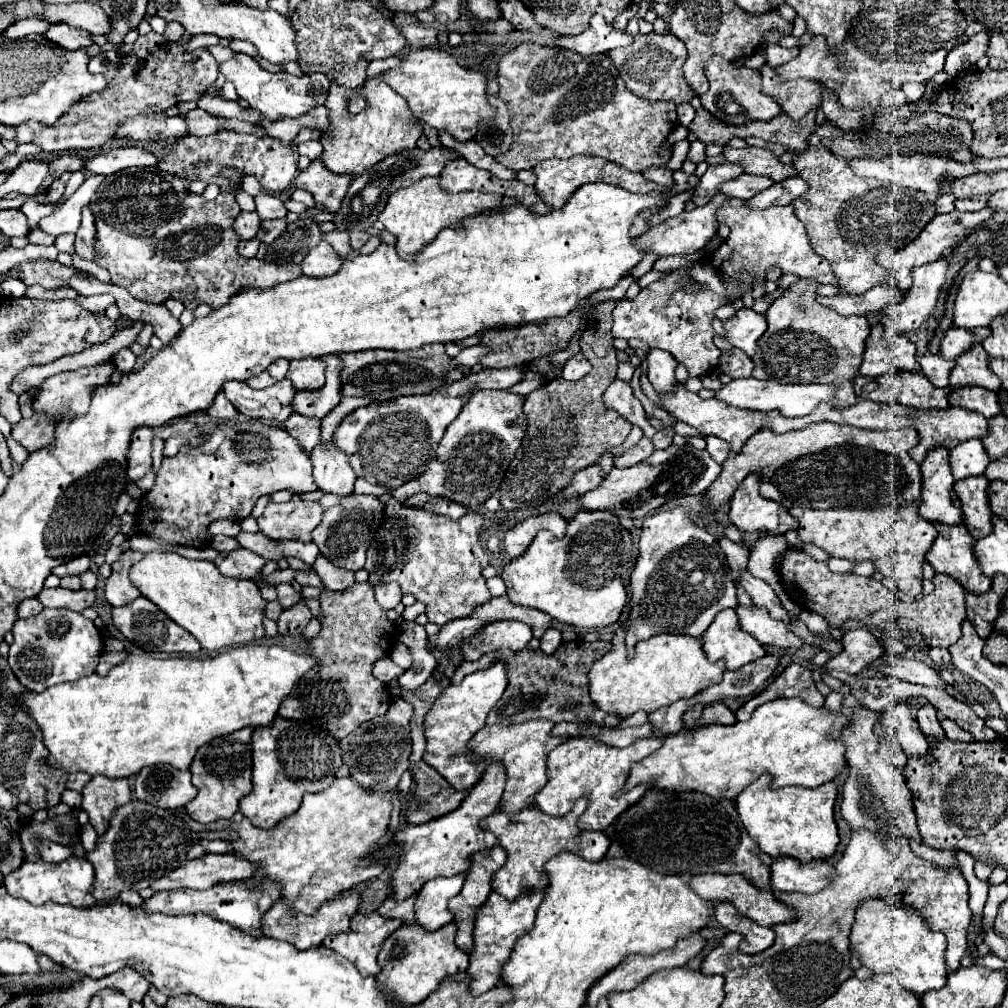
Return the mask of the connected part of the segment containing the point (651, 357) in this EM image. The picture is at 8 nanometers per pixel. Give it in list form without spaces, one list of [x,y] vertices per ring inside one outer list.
[[[650,348],[646,352],[646,362],[648,362],[648,380],[652,382],[656,392],[672,390],[674,384],[676,384],[674,368],[678,366],[674,356],[670,356],[670,352]]]

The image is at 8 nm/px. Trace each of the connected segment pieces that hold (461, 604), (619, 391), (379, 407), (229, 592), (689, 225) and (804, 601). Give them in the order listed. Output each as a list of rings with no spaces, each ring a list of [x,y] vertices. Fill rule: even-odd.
[[[390,498],[368,548],[368,582],[374,586],[396,580],[402,592],[410,592],[416,600],[426,604],[428,620],[438,626],[444,626],[454,618],[470,616],[476,606],[486,604],[486,600],[492,598],[486,580],[482,578],[482,570],[490,564],[490,554],[480,544],[482,524],[484,514],[478,512],[468,512],[462,518],[452,520]]]
[[[618,378],[612,380],[610,386],[602,392],[602,402],[606,404],[606,408],[622,414],[628,422],[640,426],[644,430],[644,436],[652,438],[656,434],[656,428],[650,426],[650,422],[644,418],[646,412],[644,412],[640,400],[634,396],[632,388],[626,382],[622,382]]]
[[[486,368],[478,374],[446,384],[446,388],[432,392],[430,396],[400,396],[388,402],[370,404],[348,414],[336,428],[334,440],[338,448],[350,456],[350,466],[354,468],[356,476],[386,488],[402,486],[428,470],[428,464],[436,458],[436,448],[444,436],[444,430],[464,408],[468,392],[478,392],[482,388],[504,390],[518,380],[522,380],[520,368]]]
[[[146,552],[142,560],[130,568],[130,580],[144,598],[188,630],[208,652],[250,644],[264,636],[262,618],[266,602],[258,586],[252,580],[222,576],[210,560],[192,560],[178,552]]]
[[[718,192],[714,198],[710,198],[708,204],[704,204],[702,208],[694,208],[692,212],[682,212],[680,216],[668,218],[666,222],[662,222],[660,226],[650,228],[646,234],[638,236],[634,240],[634,244],[638,244],[640,250],[652,250],[658,256],[670,256],[670,254],[694,254],[700,248],[706,246],[708,240],[712,240],[716,236],[716,212],[724,206],[724,202],[730,200],[726,194]]]
[[[786,548],[776,556],[776,572],[782,578],[782,584],[790,598],[802,608],[814,614],[820,614],[828,620],[828,624],[836,626],[848,618],[864,620],[870,626],[886,626],[888,630],[918,630],[924,634],[930,646],[950,648],[960,636],[960,624],[966,618],[964,606],[964,590],[946,574],[934,574],[934,592],[916,600],[912,604],[904,604],[896,600],[896,596],[874,578],[864,578],[858,574],[836,574],[830,572],[826,562],[818,562],[806,552],[796,552],[794,548]]]

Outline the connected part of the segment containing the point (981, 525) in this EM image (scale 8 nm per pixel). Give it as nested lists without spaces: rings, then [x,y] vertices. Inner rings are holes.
[[[972,476],[970,480],[960,480],[954,484],[956,496],[962,502],[962,510],[966,516],[966,528],[970,530],[970,534],[980,540],[986,538],[992,530],[992,510],[988,504],[988,478],[986,476]]]

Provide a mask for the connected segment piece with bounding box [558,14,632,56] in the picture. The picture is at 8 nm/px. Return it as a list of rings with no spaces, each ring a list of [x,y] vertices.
[[[594,14],[590,28],[578,36],[564,36],[558,40],[558,46],[574,50],[582,56],[590,56],[590,54],[602,54],[602,52],[610,52],[612,48],[618,46],[626,46],[632,44],[632,36],[614,30],[602,16]]]

